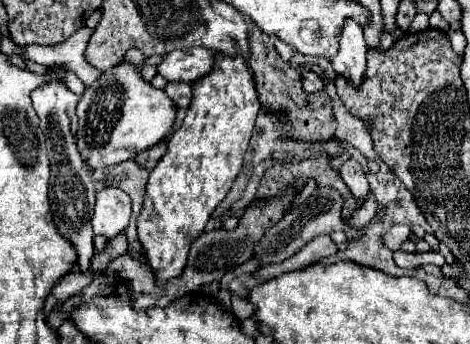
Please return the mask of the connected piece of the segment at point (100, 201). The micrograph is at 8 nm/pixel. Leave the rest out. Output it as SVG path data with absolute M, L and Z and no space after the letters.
M101 188L97 192L93 230L95 234L105 236L107 240L125 232L131 216L129 196L119 188Z

